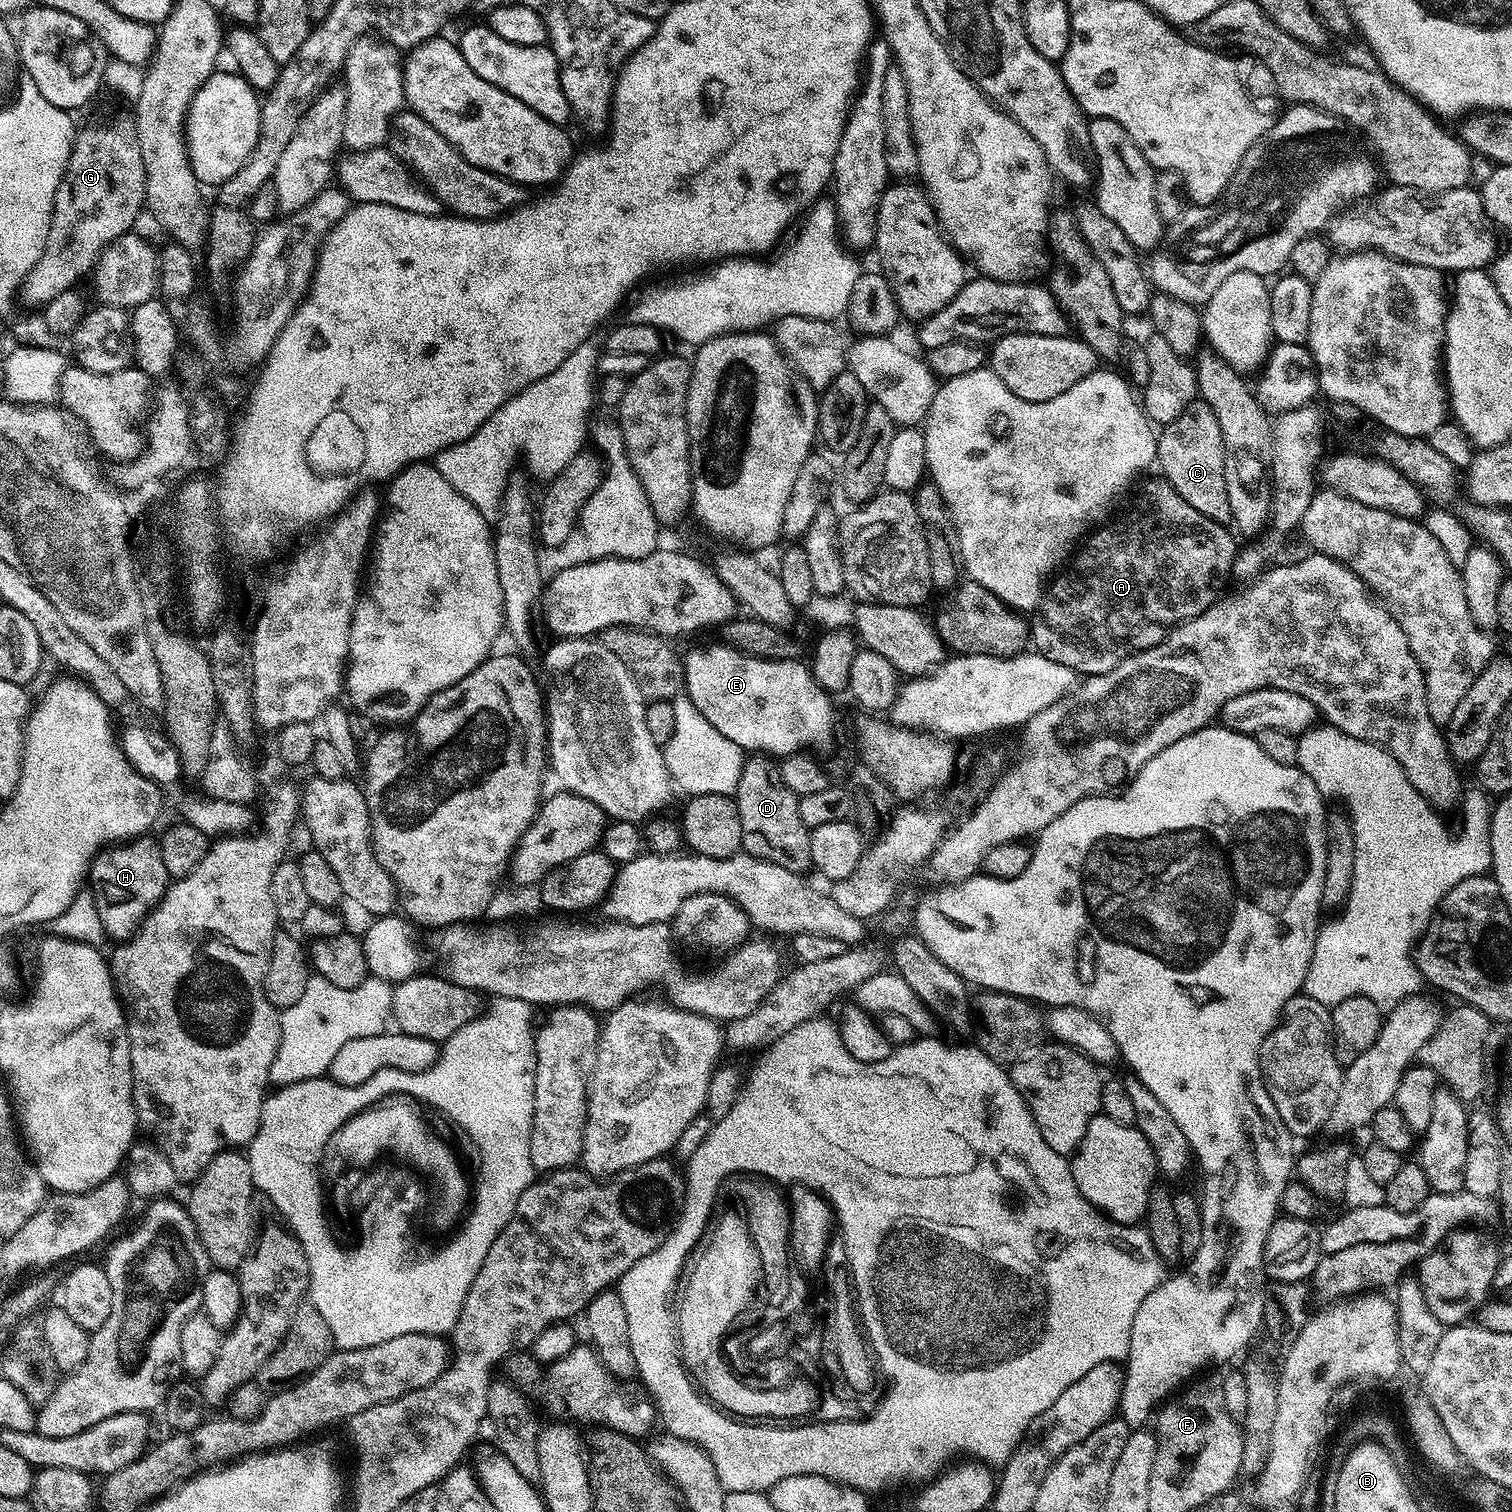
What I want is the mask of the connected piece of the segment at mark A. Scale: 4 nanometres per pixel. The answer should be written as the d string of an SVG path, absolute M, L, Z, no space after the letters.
M1163 478L1150 481L1141 490L1140 497L1133 502L1132 509L1121 520L1115 520L1113 519L1111 522L1097 527L1083 541L1079 551L1071 557L1070 563L1067 565L1067 568L1069 567L1068 572L1061 571L1047 585L1044 599L1040 601L1038 609L1040 617L1034 622L1031 621L1030 624L1030 644L1037 653L1045 656L1050 662L1058 662L1062 666L1070 666L1070 670L1074 670L1077 674L1083 674L1085 677L1106 674L1110 670L1114 670L1128 656L1135 656L1139 652L1145 652L1154 646L1158 646L1163 642L1166 633L1175 628L1176 625L1183 624L1186 620L1193 620L1195 616L1201 616L1204 611L1213 607L1217 603L1216 571L1220 571L1224 576L1231 577L1238 555L1237 537L1231 531L1228 533L1229 529L1225 525L1206 518L1206 514L1198 514L1198 510L1194 510L1194 506L1190 506L1190 502L1186 502L1186 498L1182 498L1182 494L1178 494L1178 490L1174 490L1174 486L1170 486L1167 480Z

